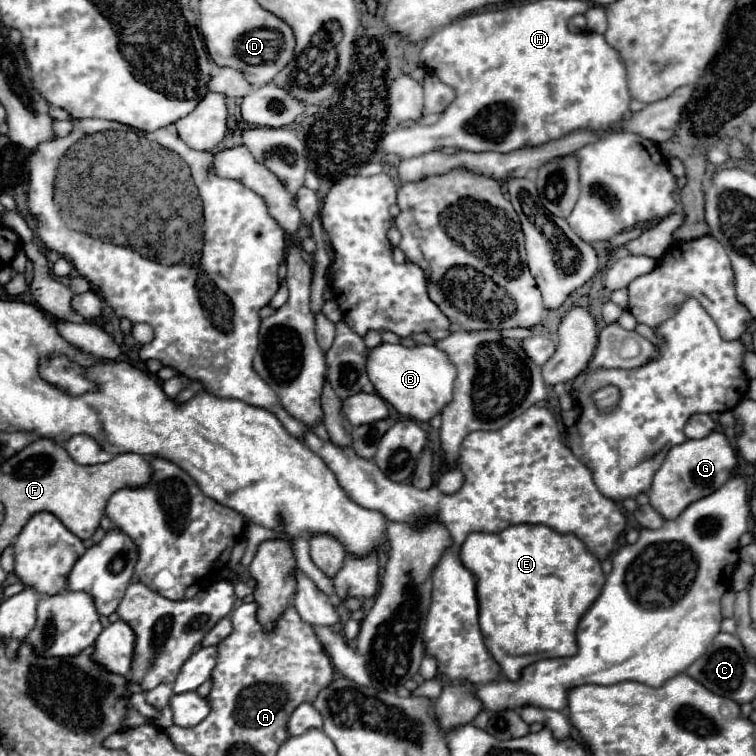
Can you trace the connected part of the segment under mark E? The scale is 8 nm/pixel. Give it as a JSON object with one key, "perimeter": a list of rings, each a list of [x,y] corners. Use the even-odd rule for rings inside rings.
{"perimeter":[[[519,524],[519,526],[509,526],[507,530],[499,532],[499,534],[483,534],[483,532],[473,532],[467,536],[465,544],[461,546],[461,562],[475,574],[477,578],[477,598],[479,598],[479,626],[483,632],[483,640],[487,650],[491,652],[491,656],[495,658],[495,662],[501,666],[503,676],[509,678],[511,682],[517,682],[523,674],[523,670],[539,660],[545,658],[567,658],[567,656],[575,656],[577,654],[577,638],[575,638],[575,630],[577,624],[581,620],[581,616],[591,608],[591,604],[597,600],[597,596],[601,594],[601,588],[605,584],[605,574],[601,570],[599,560],[587,552],[587,548],[583,546],[583,542],[573,536],[573,534],[559,534],[555,530],[551,530],[549,526],[527,526],[527,524]]]}

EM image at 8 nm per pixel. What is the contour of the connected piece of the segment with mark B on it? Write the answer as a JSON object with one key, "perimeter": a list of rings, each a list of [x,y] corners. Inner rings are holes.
{"perimeter":[[[383,342],[379,348],[369,350],[367,374],[381,398],[385,398],[399,414],[409,416],[417,422],[429,422],[453,400],[455,366],[437,346],[403,346]]]}

